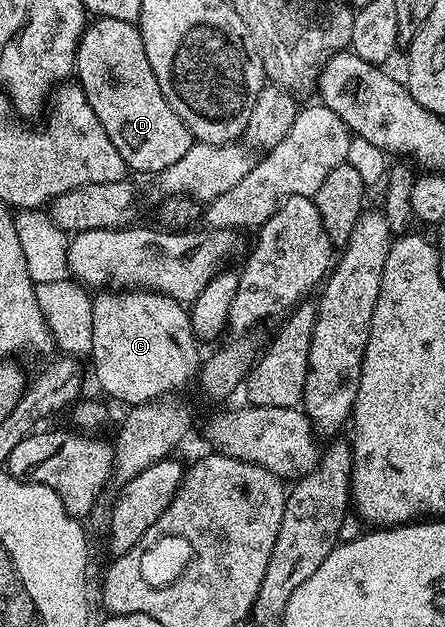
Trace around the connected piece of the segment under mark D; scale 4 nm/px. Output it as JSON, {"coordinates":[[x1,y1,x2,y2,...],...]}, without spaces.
{"coordinates":[[103,16,87,23,78,43,76,80,96,110,104,134,112,138,112,146,120,150,120,158,131,173,159,174,184,158,192,143,190,131,168,106,156,74,152,74,152,62,144,54,144,38,137,23]]}

